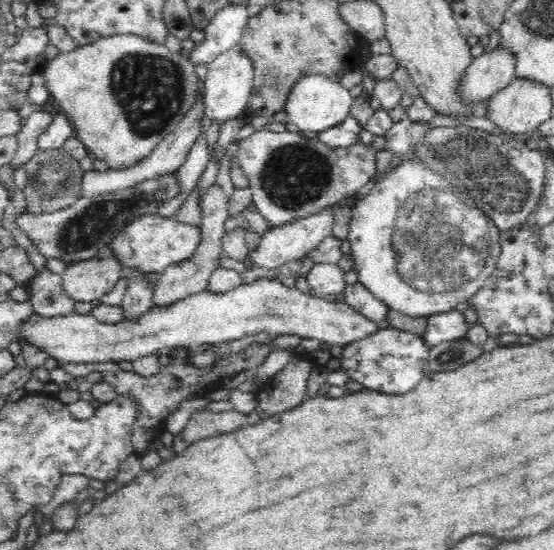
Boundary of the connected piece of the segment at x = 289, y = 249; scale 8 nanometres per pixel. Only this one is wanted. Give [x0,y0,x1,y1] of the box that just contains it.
[247,197,360,274]

